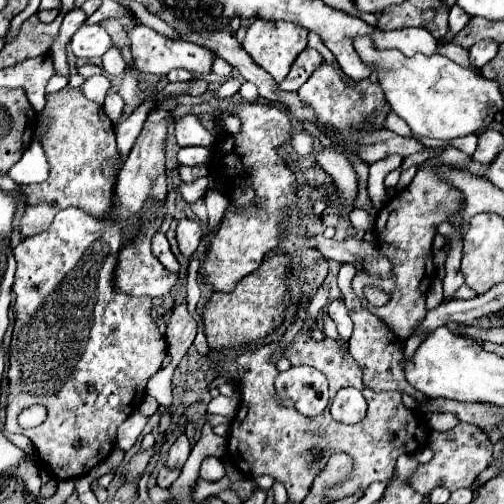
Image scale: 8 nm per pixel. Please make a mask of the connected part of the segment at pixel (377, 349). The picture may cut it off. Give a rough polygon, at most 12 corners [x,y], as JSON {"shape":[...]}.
{"shape":[[342,264],[338,286],[354,322],[350,356],[364,386],[428,400],[404,378],[404,344],[352,292],[357,269]]}

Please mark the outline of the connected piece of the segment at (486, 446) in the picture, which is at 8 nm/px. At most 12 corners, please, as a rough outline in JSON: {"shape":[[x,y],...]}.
{"shape":[[465,422],[430,432],[434,458],[408,478],[418,494],[468,488],[494,460],[492,442]]}

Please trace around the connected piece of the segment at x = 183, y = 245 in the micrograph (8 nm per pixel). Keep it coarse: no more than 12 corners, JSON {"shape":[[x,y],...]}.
{"shape":[[180,220],[176,238],[182,256],[190,258],[202,238],[194,220]]}

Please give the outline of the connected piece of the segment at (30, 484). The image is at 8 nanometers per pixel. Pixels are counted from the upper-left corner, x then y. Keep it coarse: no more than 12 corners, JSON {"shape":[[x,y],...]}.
{"shape":[[26,460],[11,475],[27,493],[39,497],[39,467]]}

